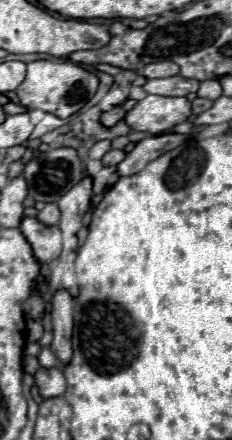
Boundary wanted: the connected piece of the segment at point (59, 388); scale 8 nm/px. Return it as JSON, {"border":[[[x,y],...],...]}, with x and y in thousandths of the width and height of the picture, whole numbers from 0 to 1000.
{"border":[[[168,836],[151,850],[151,873],[168,882],[177,905],[237,905],[280,895],[280,855],[263,836]]]}

